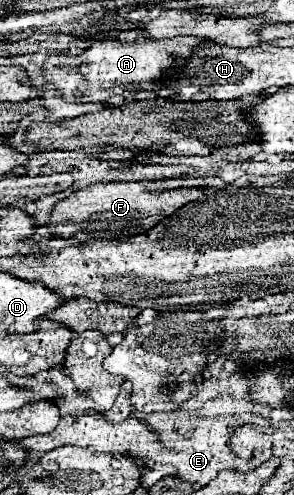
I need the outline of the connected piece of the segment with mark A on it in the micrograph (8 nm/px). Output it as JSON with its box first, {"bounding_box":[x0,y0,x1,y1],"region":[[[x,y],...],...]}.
{"bounding_box":[42,37,204,103],"region":[[[172,37],[156,41],[96,41],[92,47],[84,49],[82,55],[48,55],[42,67],[42,77],[48,85],[54,85],[64,101],[70,103],[96,103],[106,101],[112,95],[122,95],[126,99],[134,97],[138,91],[158,89],[160,77],[166,69],[184,63],[190,51],[204,39],[198,37]]]}

